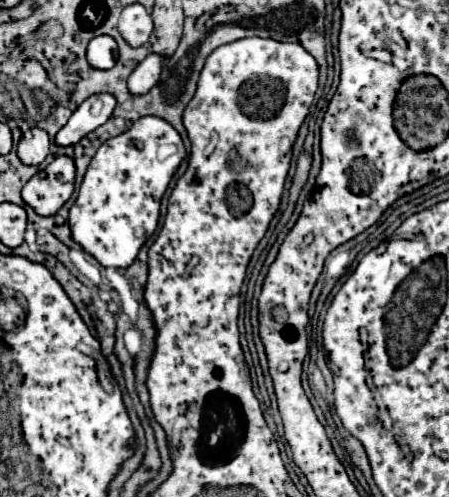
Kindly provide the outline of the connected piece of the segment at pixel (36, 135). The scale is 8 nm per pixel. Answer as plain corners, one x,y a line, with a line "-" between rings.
34,127
22,135
18,143
18,157
26,165
40,165
48,155
48,147
50,147
48,133

